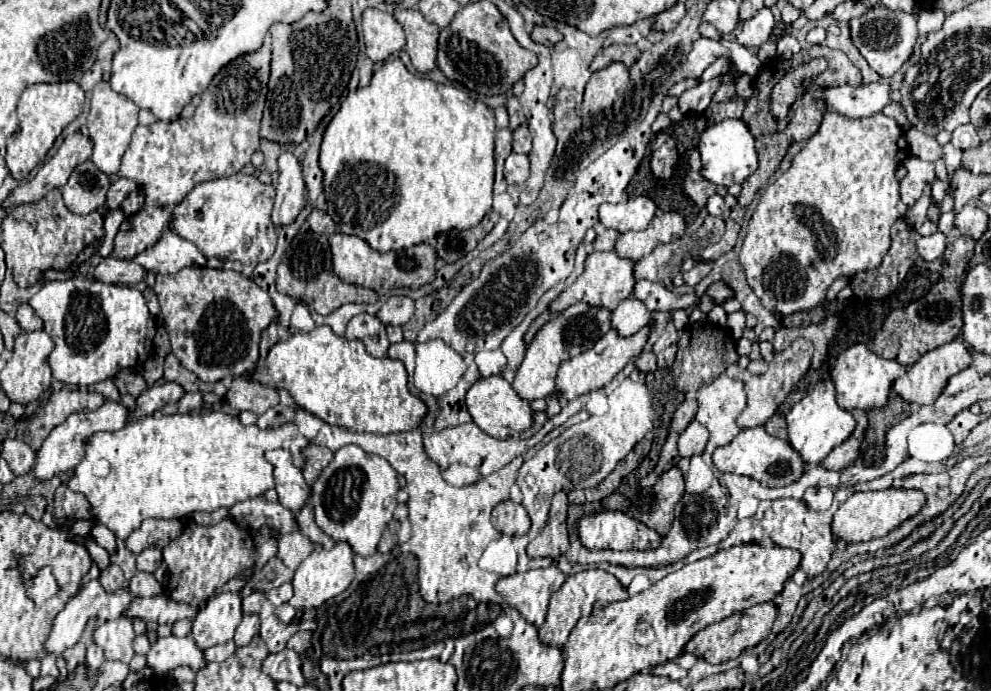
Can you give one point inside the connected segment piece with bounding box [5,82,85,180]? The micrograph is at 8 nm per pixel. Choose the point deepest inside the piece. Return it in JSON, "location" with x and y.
{"location":[44,110]}

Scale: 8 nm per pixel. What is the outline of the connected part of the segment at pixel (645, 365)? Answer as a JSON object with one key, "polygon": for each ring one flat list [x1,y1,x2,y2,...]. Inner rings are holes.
{"polygon":[[643,352,637,360,635,360,635,368,643,374,647,372,655,372,657,370,657,364,655,364,655,354,653,352]]}

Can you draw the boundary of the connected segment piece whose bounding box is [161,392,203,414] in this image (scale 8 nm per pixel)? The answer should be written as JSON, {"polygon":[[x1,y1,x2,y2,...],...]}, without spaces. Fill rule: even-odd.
{"polygon":[[187,392,177,404,169,404,161,412,163,414,187,414,193,408,199,408,201,404,203,404,203,394,201,392]]}

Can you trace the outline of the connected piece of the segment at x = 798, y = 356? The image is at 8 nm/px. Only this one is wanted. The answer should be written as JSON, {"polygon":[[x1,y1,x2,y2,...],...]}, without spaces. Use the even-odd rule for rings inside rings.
{"polygon":[[799,338,797,342,793,342,787,350,777,352,775,360,769,364,769,370,765,374,749,374,745,370,745,390,747,390,747,408,743,410,743,414,737,418,737,426,741,428,755,428,755,426,763,426,779,408,779,404,787,398,787,394,793,390,793,386,801,380,801,376,809,370,811,364,811,356,813,356,813,344,805,338]]}

